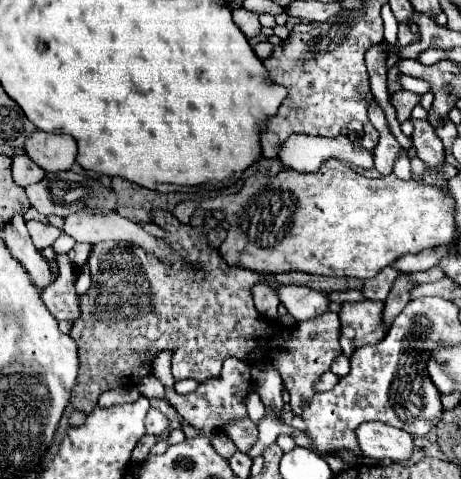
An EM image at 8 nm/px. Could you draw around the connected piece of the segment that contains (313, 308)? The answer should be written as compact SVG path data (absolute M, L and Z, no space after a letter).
M281 285L275 289L279 301L283 307L295 317L297 323L319 317L327 311L329 299L325 293L313 291L309 287L297 287L297 285Z

